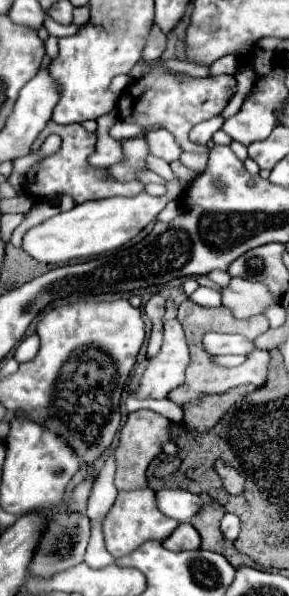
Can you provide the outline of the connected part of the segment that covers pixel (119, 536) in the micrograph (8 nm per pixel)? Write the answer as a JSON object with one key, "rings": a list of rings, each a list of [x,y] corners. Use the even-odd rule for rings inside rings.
{"rings":[[[153,489],[119,491],[119,503],[113,505],[113,509],[109,511],[107,519],[103,521],[105,545],[107,545],[107,551],[113,557],[129,555],[131,551],[135,551],[141,543],[145,543],[149,539],[163,541],[165,535],[171,535],[171,531],[179,525],[175,519],[171,519],[167,515],[161,515],[161,511],[157,511],[157,505],[155,505],[153,495],[155,495]]]}

